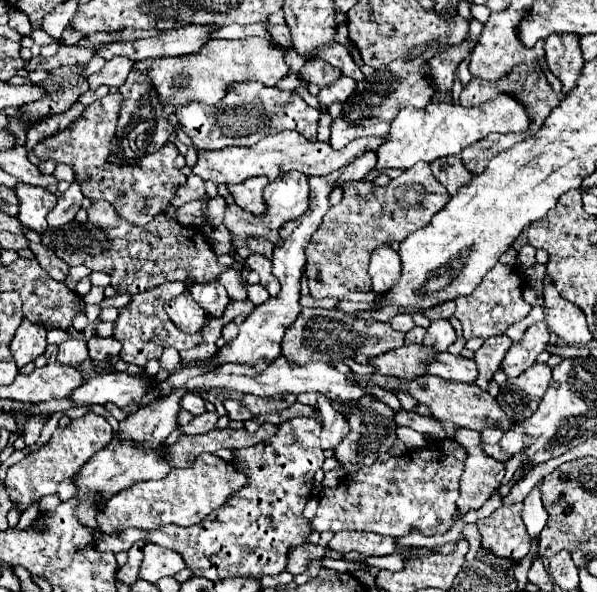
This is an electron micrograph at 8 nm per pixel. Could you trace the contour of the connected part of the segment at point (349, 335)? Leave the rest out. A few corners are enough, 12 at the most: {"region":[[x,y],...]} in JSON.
{"region":[[303,308],[287,328],[287,360],[331,366],[403,346],[387,322]]}

